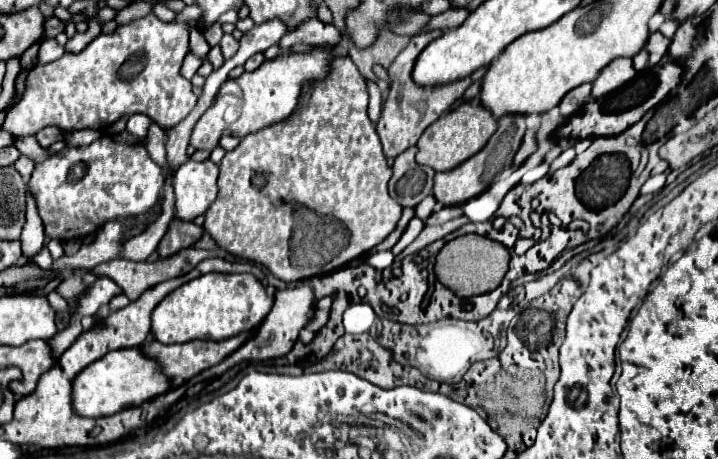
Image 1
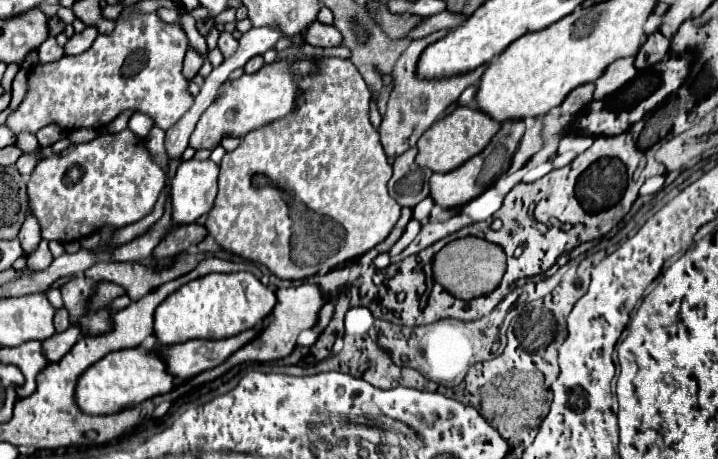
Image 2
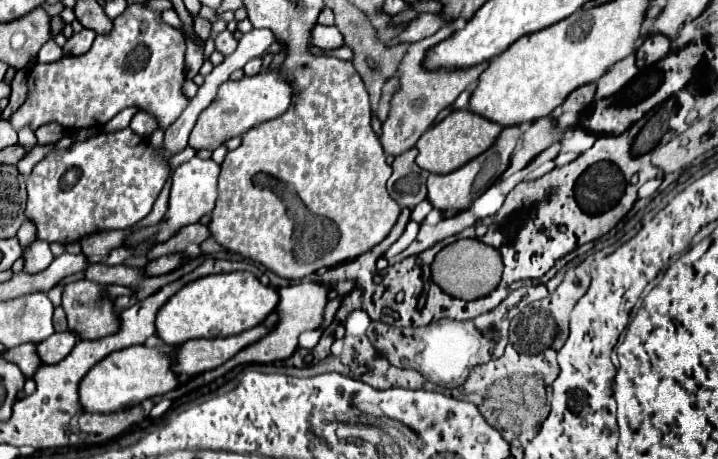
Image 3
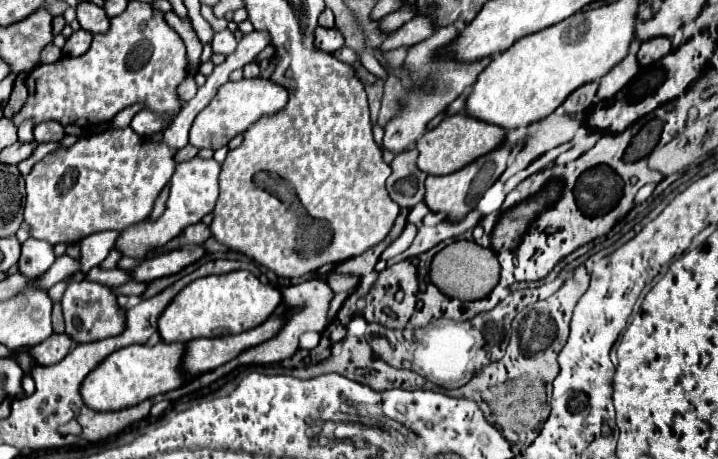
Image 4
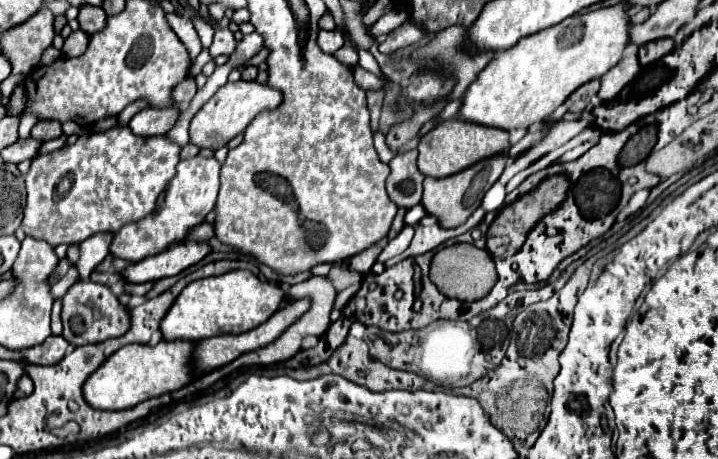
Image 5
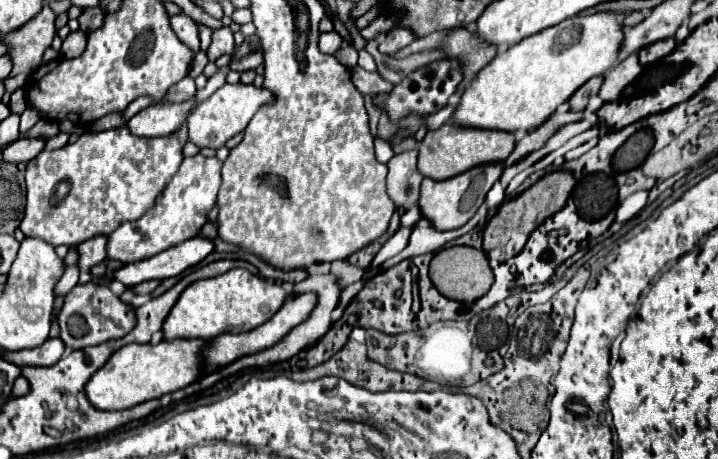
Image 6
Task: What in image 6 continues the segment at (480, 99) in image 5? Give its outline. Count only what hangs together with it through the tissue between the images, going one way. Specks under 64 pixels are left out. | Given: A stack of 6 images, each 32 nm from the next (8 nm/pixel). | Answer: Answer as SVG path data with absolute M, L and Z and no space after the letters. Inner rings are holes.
M608 10L568 18L536 36L528 36L484 66L464 90L454 122L488 130L530 130L550 118L582 84L606 74L620 58L624 14Z

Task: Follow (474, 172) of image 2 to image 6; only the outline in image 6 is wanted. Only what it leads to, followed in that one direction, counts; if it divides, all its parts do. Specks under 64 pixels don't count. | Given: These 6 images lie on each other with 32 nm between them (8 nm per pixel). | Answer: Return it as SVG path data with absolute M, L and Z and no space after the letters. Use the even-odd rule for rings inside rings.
M472 170L462 172L444 182L424 178L418 202L422 214L430 218L438 230L450 230L462 226L472 216L472 212L460 210L460 200L468 190L470 182L472 182Z

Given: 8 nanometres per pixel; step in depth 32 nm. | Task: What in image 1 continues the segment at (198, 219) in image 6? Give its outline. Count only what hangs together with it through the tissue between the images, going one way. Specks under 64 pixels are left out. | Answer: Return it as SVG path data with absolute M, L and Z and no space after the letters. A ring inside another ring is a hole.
M188 160L182 164L172 178L176 194L176 218L190 222L204 214L216 200L216 180L218 166L212 160Z

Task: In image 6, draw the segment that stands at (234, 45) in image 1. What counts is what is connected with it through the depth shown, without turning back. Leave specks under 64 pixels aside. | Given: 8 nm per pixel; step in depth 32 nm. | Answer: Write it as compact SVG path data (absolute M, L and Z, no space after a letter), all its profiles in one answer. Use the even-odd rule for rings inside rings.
M228 26L214 30L212 44L208 48L210 62L214 62L222 54L232 54L232 52L234 52L234 36L232 36L232 30Z

